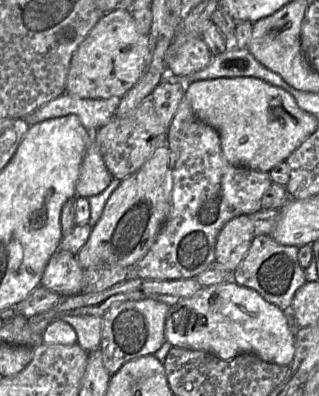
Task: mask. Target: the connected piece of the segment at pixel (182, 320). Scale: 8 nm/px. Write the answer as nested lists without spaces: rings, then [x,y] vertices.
[[[232,279],[202,287],[192,297],[169,306],[164,336],[173,347],[204,351],[221,360],[253,354],[265,362],[290,366],[295,354],[295,334],[285,312]]]

